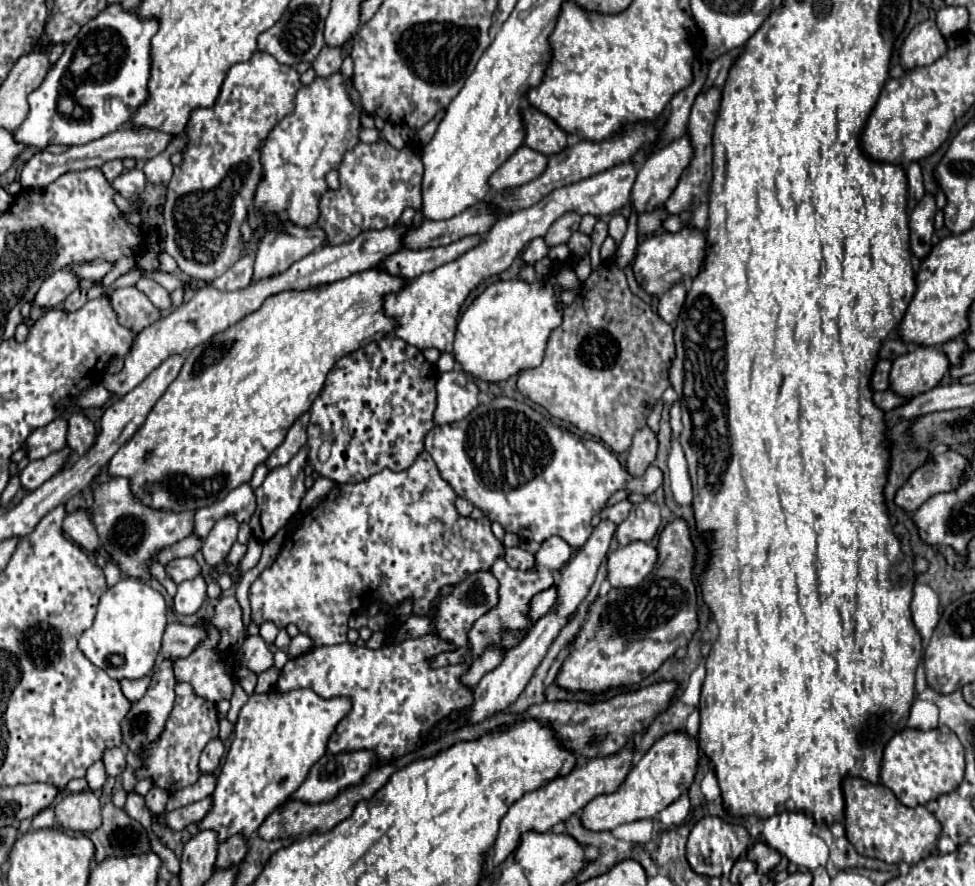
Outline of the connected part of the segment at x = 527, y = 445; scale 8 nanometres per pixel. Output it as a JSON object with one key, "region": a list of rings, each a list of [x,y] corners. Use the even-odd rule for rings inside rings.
{"region":[[[496,397],[496,399],[492,399],[492,401],[486,403],[486,405],[478,405],[478,407],[476,407],[468,417],[464,417],[462,421],[448,423],[448,425],[438,425],[438,427],[430,429],[428,435],[426,435],[426,451],[432,455],[432,459],[434,459],[436,465],[438,465],[440,475],[452,485],[452,489],[456,491],[456,495],[468,499],[468,501],[470,501],[474,507],[478,507],[490,521],[498,521],[508,533],[518,535],[522,541],[532,539],[532,541],[536,541],[536,543],[542,543],[542,541],[546,541],[548,537],[558,535],[558,537],[562,537],[572,549],[582,549],[582,545],[588,541],[588,537],[590,537],[590,533],[592,533],[590,519],[592,519],[596,513],[602,511],[602,507],[606,505],[606,501],[608,501],[616,491],[626,489],[626,491],[632,491],[632,493],[650,495],[650,493],[654,493],[654,491],[662,485],[662,471],[660,471],[658,467],[650,465],[642,477],[634,477],[634,475],[630,475],[630,473],[620,465],[620,461],[616,459],[616,455],[614,455],[612,451],[608,451],[602,443],[592,441],[592,439],[588,439],[588,443],[586,443],[582,437],[578,437],[576,433],[572,433],[572,431],[568,431],[568,429],[564,429],[564,427],[552,423],[552,421],[546,419],[542,413],[534,411],[530,405],[520,403],[520,401],[516,401],[516,399],[510,399],[510,397]]]}

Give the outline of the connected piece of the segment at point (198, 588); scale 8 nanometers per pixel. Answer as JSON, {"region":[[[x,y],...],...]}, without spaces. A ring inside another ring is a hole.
{"region":[[[202,575],[182,581],[174,595],[174,609],[180,615],[194,615],[206,599],[206,581]]]}

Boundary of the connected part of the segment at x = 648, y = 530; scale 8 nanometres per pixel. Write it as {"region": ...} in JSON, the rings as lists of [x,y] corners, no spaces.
{"region":[[[642,501],[632,505],[630,515],[618,525],[616,539],[620,545],[630,541],[652,541],[660,527],[660,507],[652,501]]]}

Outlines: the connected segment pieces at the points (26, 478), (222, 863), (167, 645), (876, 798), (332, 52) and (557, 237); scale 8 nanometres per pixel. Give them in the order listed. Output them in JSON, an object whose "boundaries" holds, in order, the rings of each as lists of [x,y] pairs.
{"boundaries":[[[[64,447],[62,451],[56,451],[56,453],[48,455],[48,457],[44,457],[44,459],[30,461],[28,467],[24,467],[22,471],[18,471],[22,489],[34,491],[34,489],[38,489],[42,483],[46,483],[52,475],[56,475],[56,473],[62,469],[68,453],[70,453],[70,449]]],[[[234,835],[232,839],[224,841],[218,847],[218,859],[216,859],[216,867],[234,867],[240,865],[242,859],[246,857],[246,841],[242,839],[242,835]]],[[[168,623],[162,639],[162,657],[188,657],[206,637],[208,627],[186,627],[182,623]]],[[[846,777],[842,783],[846,811],[844,811],[844,829],[846,839],[860,851],[864,857],[882,859],[886,863],[918,863],[936,849],[940,835],[940,823],[936,817],[922,805],[910,809],[902,805],[886,785],[874,785],[866,779]]],[[[324,47],[324,49],[320,51],[320,55],[314,59],[312,69],[316,71],[318,77],[330,77],[330,75],[334,75],[334,73],[340,71],[340,65],[342,65],[340,49]]],[[[568,211],[568,213],[564,213],[562,217],[558,217],[558,219],[552,223],[552,227],[548,229],[548,235],[544,237],[546,245],[548,245],[548,247],[554,247],[554,245],[558,245],[558,243],[566,243],[566,241],[570,239],[570,235],[572,235],[574,231],[578,231],[580,219],[582,219],[582,217],[580,217],[576,211]]]]}

